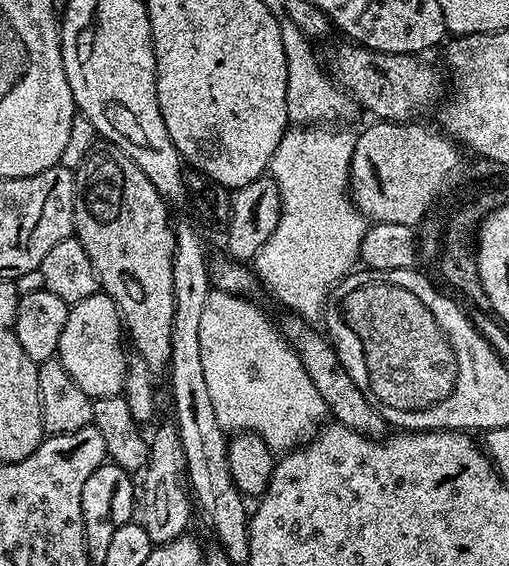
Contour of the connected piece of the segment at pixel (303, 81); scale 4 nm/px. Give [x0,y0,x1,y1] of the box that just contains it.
[280,19,357,125]

